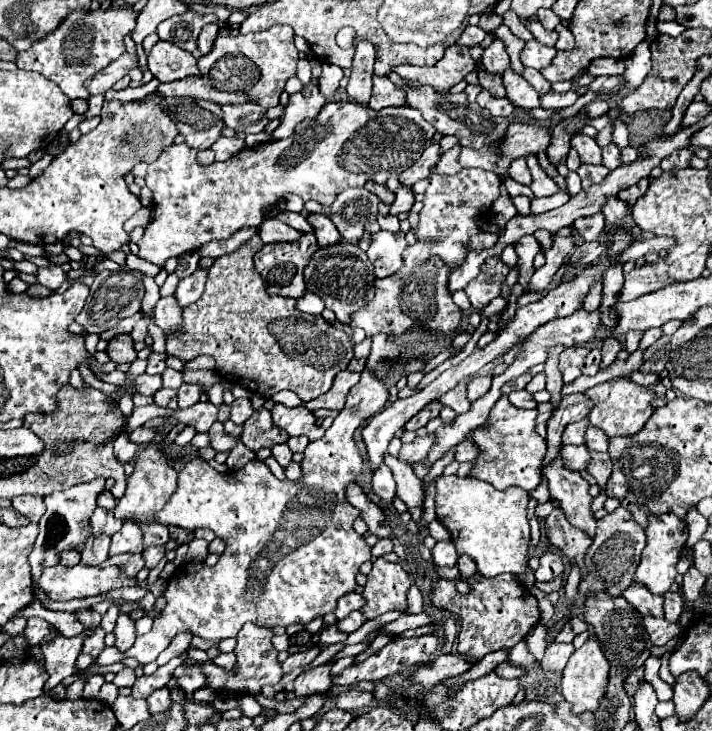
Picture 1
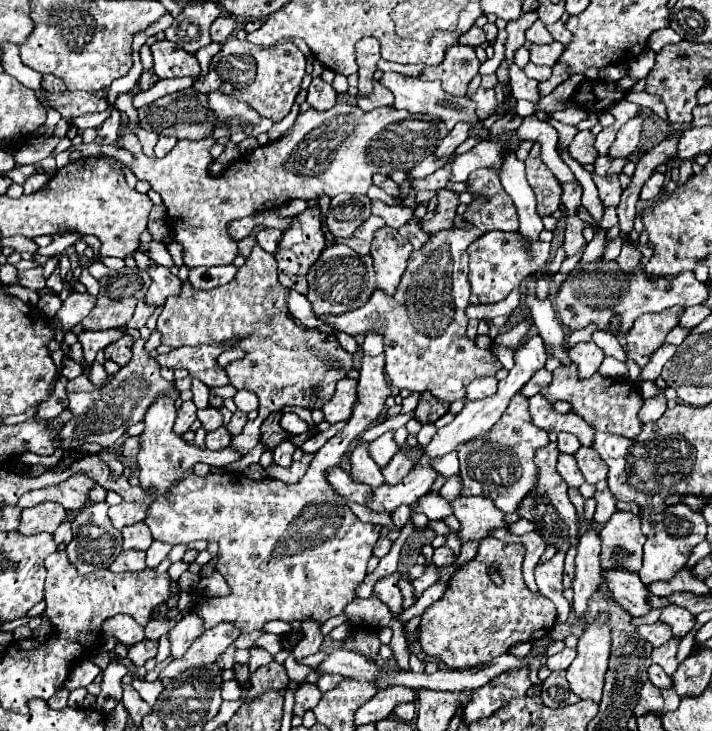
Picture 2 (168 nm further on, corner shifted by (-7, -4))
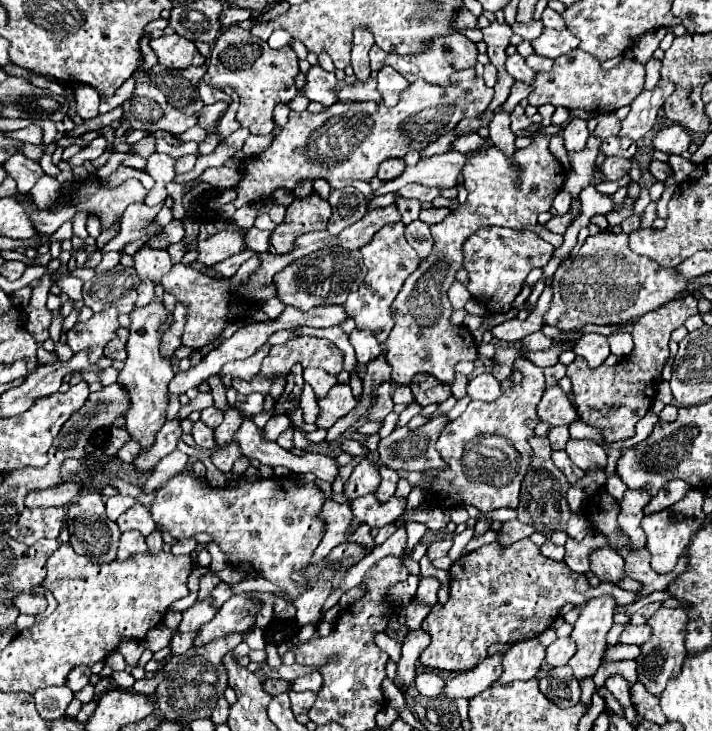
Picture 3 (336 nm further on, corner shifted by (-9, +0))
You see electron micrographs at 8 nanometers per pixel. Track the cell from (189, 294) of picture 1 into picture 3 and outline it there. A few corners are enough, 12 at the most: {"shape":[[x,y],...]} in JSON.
{"shape":[[244,249],[210,269],[218,277],[232,277],[254,253]]}

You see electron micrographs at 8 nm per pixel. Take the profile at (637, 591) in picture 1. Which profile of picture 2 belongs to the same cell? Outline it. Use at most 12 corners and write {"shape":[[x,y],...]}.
{"shape":[[602,571],[608,589],[632,617],[650,611],[638,573]]}

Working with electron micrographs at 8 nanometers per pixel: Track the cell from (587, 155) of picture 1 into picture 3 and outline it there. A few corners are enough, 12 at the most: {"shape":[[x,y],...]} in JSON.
{"shape":[[572,119],[564,129],[568,151],[586,147],[590,131],[586,121]]}

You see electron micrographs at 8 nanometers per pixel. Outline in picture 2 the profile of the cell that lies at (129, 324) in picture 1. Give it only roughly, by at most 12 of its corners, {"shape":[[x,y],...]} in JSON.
{"shape":[[118,329],[86,331],[78,335],[84,347],[84,365],[92,367],[96,353],[118,341]]}

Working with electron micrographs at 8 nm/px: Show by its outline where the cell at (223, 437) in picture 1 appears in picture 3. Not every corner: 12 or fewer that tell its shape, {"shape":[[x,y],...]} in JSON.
{"shape":[[196,421],[192,437],[198,447],[214,449],[214,429]]}

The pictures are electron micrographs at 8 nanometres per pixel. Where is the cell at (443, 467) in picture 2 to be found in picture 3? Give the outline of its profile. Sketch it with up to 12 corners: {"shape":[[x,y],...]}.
{"shape":[[446,415],[380,439],[380,463],[398,471],[448,469],[436,451]]}

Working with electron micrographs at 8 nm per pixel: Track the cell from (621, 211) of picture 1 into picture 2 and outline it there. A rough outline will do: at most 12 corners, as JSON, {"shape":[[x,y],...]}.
{"shape":[[618,175],[598,177],[592,181],[598,187],[602,203],[618,205],[622,187]]}

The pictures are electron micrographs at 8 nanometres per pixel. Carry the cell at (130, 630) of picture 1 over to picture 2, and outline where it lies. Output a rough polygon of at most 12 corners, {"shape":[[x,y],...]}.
{"shape":[[112,661],[104,671],[98,711],[108,715],[122,699],[128,669]]}

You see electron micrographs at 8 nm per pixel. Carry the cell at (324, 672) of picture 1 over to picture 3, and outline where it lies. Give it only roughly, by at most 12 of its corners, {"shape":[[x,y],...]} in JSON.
{"shape":[[290,691],[294,715],[308,713],[316,701],[314,691]]}

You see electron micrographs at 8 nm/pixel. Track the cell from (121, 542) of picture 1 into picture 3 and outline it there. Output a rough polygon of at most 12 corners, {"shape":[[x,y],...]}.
{"shape":[[144,505],[118,517],[120,531],[140,531],[148,537],[156,523]]}

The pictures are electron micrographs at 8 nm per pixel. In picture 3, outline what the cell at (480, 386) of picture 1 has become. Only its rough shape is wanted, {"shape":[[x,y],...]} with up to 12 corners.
{"shape":[[482,373],[468,381],[468,397],[494,401],[502,395],[494,375]]}

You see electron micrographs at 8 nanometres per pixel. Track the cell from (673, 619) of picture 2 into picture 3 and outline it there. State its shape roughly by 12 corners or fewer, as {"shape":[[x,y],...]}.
{"shape":[[660,607],[638,657],[638,681],[660,695],[686,659],[690,617]]}

